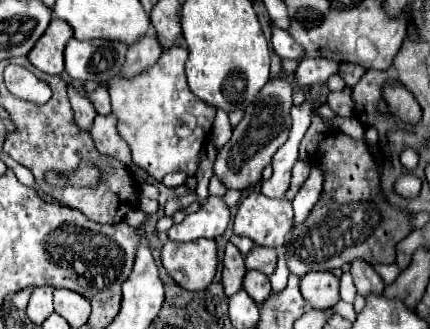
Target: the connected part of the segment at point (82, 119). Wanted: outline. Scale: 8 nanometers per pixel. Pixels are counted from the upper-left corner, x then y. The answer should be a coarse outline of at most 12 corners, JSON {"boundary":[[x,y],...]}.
{"boundary":[[67,86],[79,128],[89,130],[95,118],[93,104]]}

